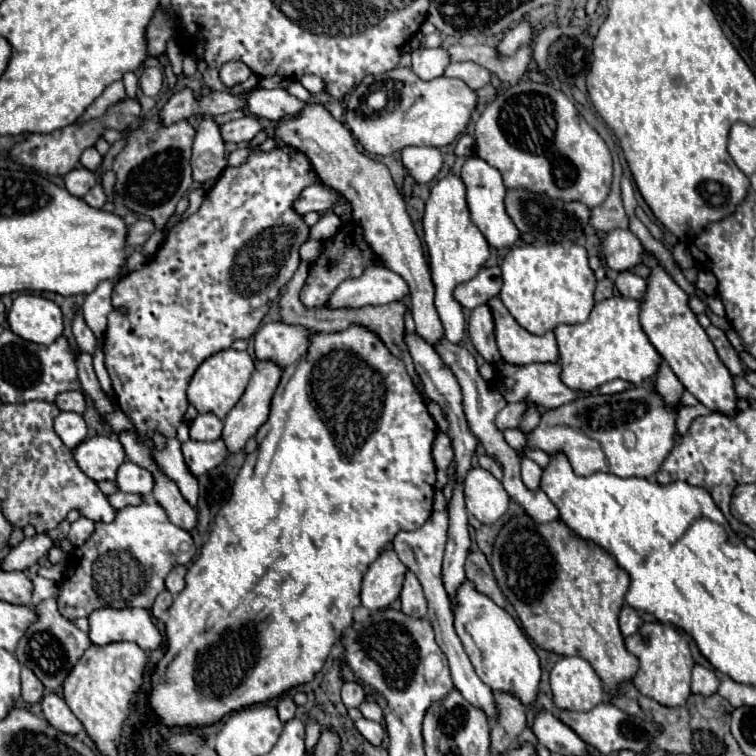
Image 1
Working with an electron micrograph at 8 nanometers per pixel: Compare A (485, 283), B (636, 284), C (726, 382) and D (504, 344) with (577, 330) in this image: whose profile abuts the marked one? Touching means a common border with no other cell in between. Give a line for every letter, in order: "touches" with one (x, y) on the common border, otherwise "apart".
A: apart
B: touches (628, 297)
C: touches (646, 333)
D: touches (557, 346)

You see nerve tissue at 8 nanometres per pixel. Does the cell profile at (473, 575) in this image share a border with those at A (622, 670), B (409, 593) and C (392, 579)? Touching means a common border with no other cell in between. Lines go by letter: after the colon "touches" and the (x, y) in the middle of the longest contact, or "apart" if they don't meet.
A: touches (496, 581)
B: apart
C: apart

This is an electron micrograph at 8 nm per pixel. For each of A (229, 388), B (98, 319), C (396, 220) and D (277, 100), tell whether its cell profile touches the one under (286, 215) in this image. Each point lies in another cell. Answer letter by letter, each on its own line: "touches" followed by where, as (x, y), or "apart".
A: touches (197, 368)
B: touches (110, 311)
C: touches (309, 159)
D: apart

